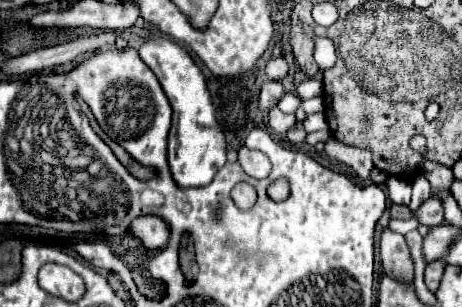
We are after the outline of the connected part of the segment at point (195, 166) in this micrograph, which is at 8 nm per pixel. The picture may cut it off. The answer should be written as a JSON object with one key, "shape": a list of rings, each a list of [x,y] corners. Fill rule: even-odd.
{"shape":[[[150,39],[138,53],[158,77],[174,111],[172,129],[168,135],[168,161],[174,181],[184,189],[208,185],[226,163],[226,137],[216,119],[216,107],[212,103],[204,73],[188,51],[170,39]]]}

